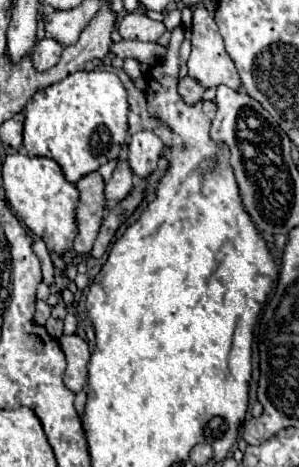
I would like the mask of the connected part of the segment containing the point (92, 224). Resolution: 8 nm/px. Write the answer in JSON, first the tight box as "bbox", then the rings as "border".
{"bbox":[75,171,107,255],"border":[[[99,171],[89,173],[87,177],[83,177],[79,183],[79,193],[81,193],[81,205],[79,205],[79,213],[77,213],[77,221],[79,221],[79,235],[75,239],[75,253],[85,255],[91,253],[93,243],[99,235],[99,227],[105,215],[105,207],[107,207],[107,199],[105,199],[105,181],[101,177]]]}

